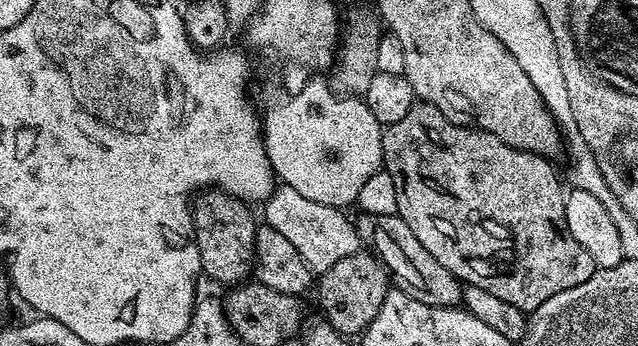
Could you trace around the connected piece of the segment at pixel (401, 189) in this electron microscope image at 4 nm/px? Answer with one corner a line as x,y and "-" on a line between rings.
417,102
416,106
410,109
410,113
406,113
406,117
402,117
402,121
387,124
381,130
380,136
384,154
383,170
388,171
390,177
394,177
394,185
398,189
396,214
402,217
402,221
406,221
406,225
410,225
410,233
414,233
414,237
418,237
418,241
422,241
426,253
434,256
434,261
446,265
446,269
450,269
450,273
454,273
454,277
459,279
461,284
486,289
486,293
494,293
494,297
502,297
502,301
510,301
510,305
514,305
518,310
530,313
534,309
538,309
538,305
542,305
542,301
546,301
546,297
554,297
554,293
562,293
565,289
574,289
574,285
582,285
582,281
590,281
592,274
598,270
590,253
586,253
586,249
582,249
582,245
578,245
578,241
574,241
574,237
566,225
566,205
564,204
566,187
560,184
555,169
548,164
551,162
545,156
536,155
532,151
514,149
510,145
506,145
506,141
494,137
494,133
479,131
477,127
458,125
454,121
450,121
434,105
421,102

